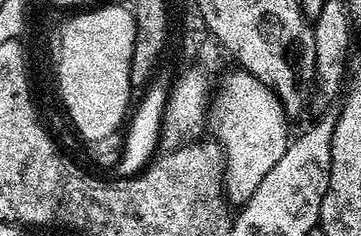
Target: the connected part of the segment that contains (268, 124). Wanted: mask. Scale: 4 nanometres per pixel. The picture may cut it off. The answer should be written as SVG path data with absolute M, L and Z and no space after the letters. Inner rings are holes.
M243 70L228 72L220 80L220 97L215 97L214 107L210 112L211 135L224 151L224 194L228 197L229 205L244 205L254 190L261 185L263 178L277 165L278 160L286 154L290 143L288 124L290 118L284 113L280 99L265 84L258 82L254 74Z

